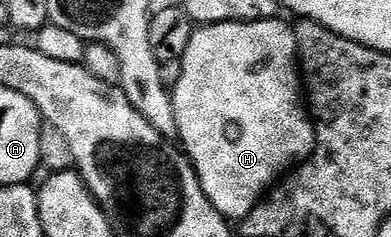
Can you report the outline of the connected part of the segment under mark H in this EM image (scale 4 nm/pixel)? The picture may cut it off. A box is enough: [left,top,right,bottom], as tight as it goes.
[171,18,317,220]

